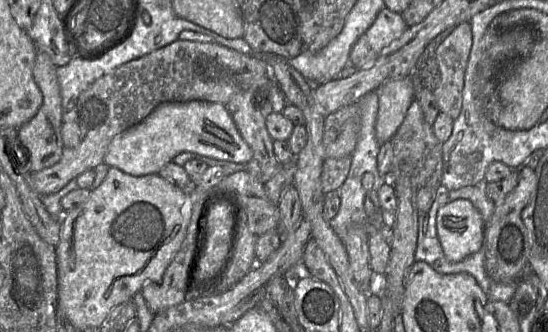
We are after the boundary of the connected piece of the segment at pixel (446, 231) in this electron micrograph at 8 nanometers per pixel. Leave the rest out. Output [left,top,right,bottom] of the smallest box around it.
[436,199,485,261]

